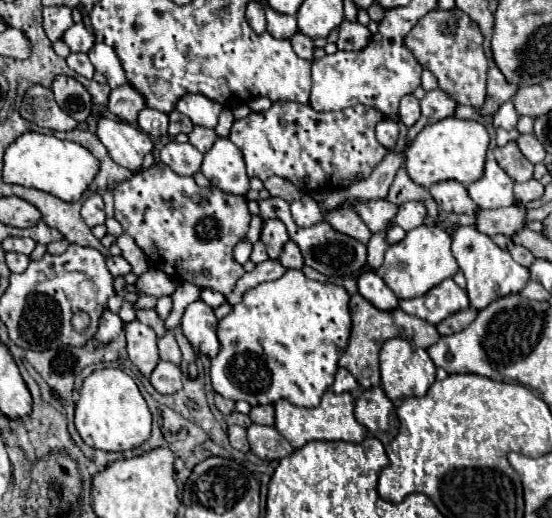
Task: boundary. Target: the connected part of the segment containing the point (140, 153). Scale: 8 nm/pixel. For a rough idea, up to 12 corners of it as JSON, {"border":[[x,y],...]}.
{"border":[[100,119],[96,135],[112,161],[134,173],[150,137],[124,121]]}

